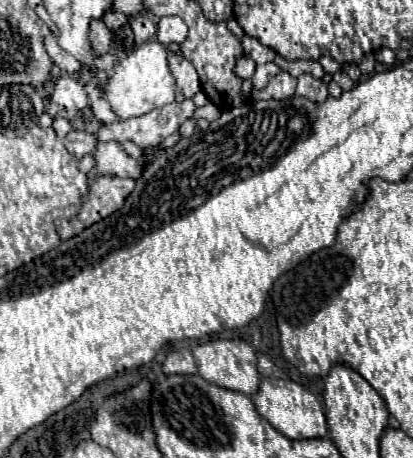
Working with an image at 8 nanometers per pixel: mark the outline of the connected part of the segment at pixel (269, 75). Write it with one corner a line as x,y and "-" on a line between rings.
263,63
263,65
257,65
253,77
251,77
251,85
253,89
265,89
267,83
279,73
281,69
275,65
275,63

